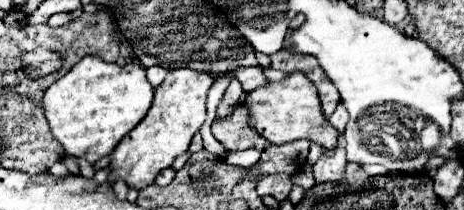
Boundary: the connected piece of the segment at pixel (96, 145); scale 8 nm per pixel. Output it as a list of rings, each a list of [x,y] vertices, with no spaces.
[[[87,55],[45,91],[41,107],[55,139],[65,147],[67,155],[95,163],[111,155],[115,145],[141,123],[151,103],[153,87],[139,63],[117,65]]]

